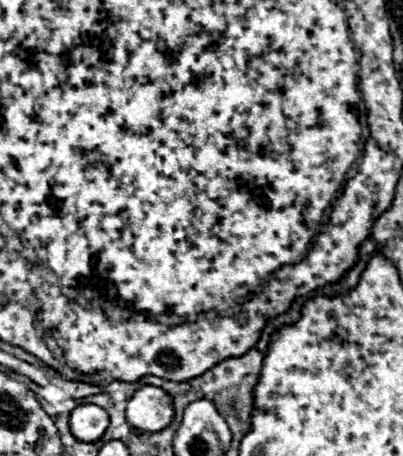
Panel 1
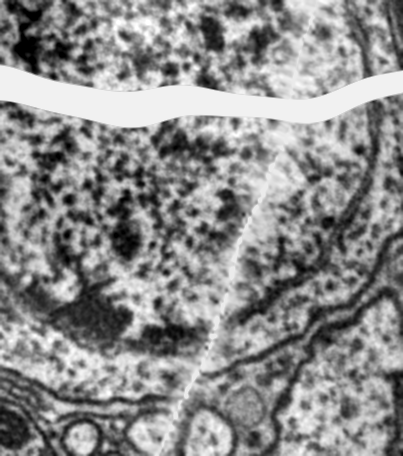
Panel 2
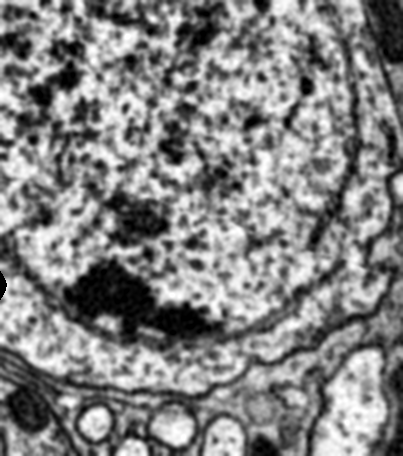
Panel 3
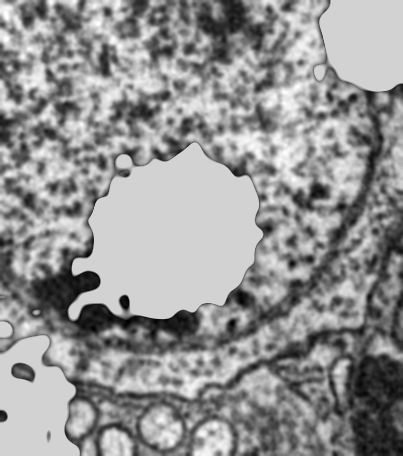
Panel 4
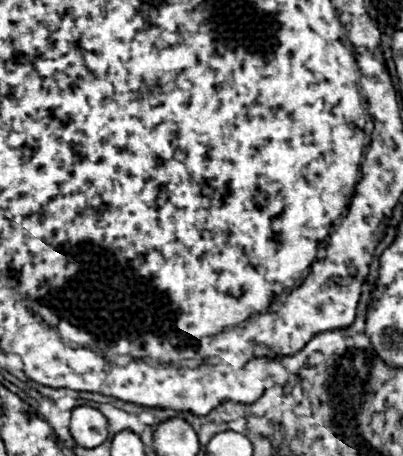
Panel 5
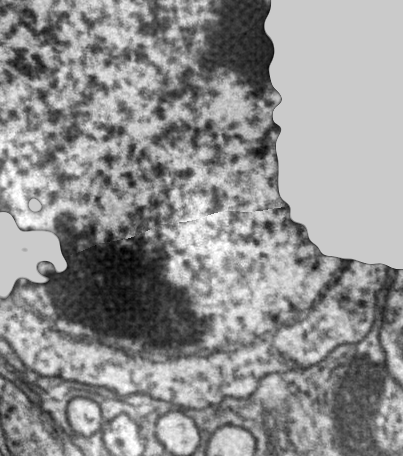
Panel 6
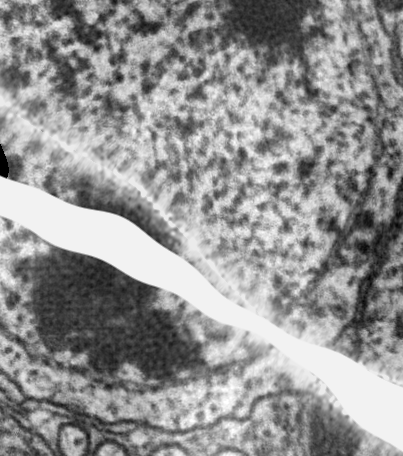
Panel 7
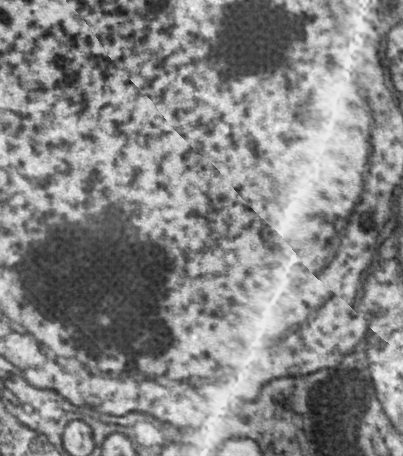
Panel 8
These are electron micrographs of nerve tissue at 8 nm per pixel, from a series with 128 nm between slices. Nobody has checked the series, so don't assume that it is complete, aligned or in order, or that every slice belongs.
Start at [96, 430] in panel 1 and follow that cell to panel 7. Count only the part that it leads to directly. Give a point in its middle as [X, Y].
[74, 442]

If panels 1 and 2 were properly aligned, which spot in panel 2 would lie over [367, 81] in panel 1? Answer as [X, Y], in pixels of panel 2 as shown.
[369, 65]

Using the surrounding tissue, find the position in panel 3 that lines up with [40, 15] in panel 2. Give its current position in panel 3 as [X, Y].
[28, 25]

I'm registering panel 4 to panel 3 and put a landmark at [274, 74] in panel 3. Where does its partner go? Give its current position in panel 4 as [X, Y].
[290, 78]

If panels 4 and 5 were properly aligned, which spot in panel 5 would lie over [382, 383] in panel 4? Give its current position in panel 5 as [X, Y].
[370, 374]

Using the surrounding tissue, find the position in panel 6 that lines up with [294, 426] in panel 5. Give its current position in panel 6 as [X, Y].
[292, 414]

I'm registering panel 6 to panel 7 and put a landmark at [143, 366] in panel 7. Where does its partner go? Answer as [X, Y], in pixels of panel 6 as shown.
[154, 338]

